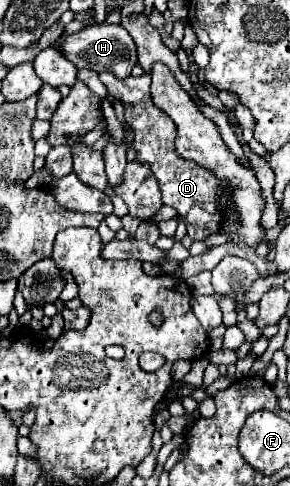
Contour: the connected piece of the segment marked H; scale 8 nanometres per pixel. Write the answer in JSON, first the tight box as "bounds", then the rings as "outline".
{"bounds":[59,23,137,79],"outline":[[[97,23],[91,27],[85,27],[83,31],[63,37],[59,41],[59,49],[67,59],[75,63],[77,69],[93,69],[97,73],[109,71],[117,79],[125,79],[131,75],[133,65],[137,63],[137,51],[135,51],[135,41],[131,39],[129,31],[123,25],[109,25],[109,23]]]}

